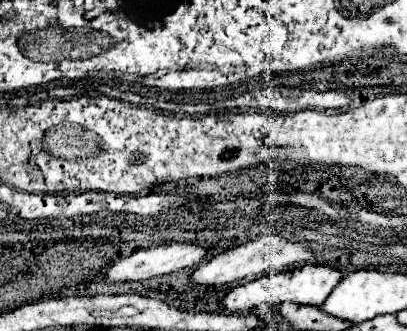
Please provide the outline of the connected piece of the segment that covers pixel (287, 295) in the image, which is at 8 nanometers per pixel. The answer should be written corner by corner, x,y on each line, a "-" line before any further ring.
302,266
296,270
280,272
280,274
270,274
260,280
236,286
230,290
224,298
218,300
218,306
228,310
228,312
240,312
240,310
250,310
260,304
282,304
282,302
296,302
296,304
308,304
308,306
320,306
332,288
340,282
342,274
330,266

